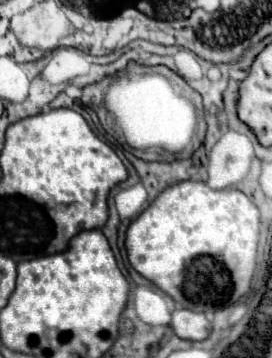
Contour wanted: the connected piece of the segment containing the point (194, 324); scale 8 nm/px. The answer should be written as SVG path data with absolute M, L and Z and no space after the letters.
M176 309L172 313L170 327L178 337L190 341L204 341L212 331L212 323L206 319L204 313L196 313L188 309Z

